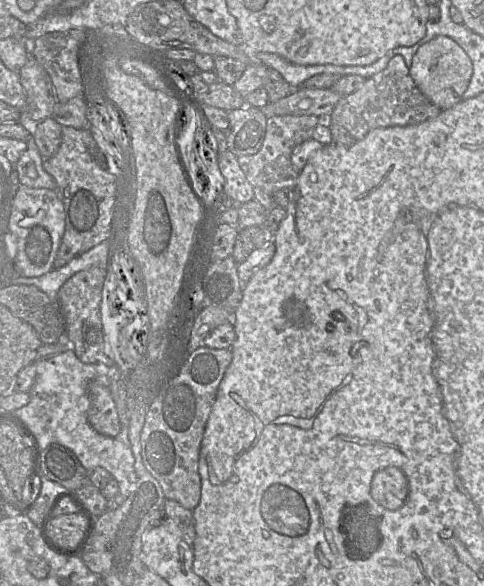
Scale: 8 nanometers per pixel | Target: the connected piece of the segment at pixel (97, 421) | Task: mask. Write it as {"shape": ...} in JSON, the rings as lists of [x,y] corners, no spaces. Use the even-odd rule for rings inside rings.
{"shape":[[[90,381],[88,398],[87,419],[93,429],[105,436],[117,436],[121,422],[109,388],[101,381]]]}

